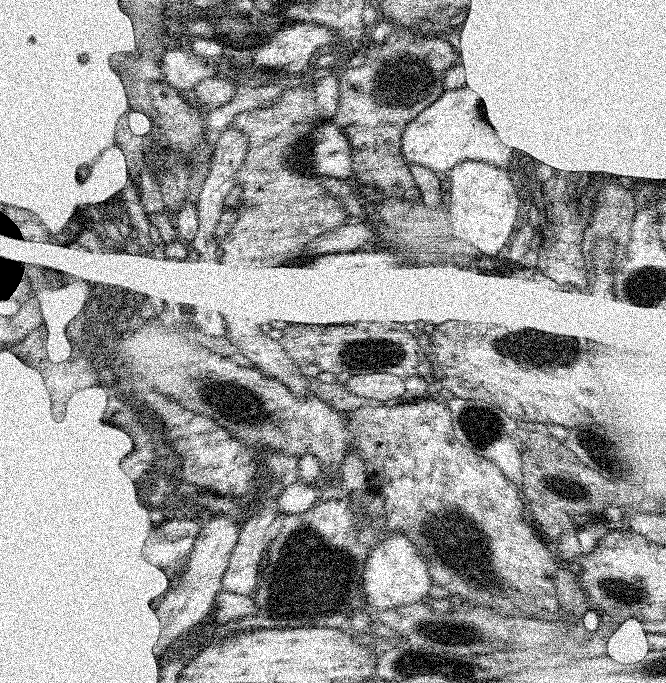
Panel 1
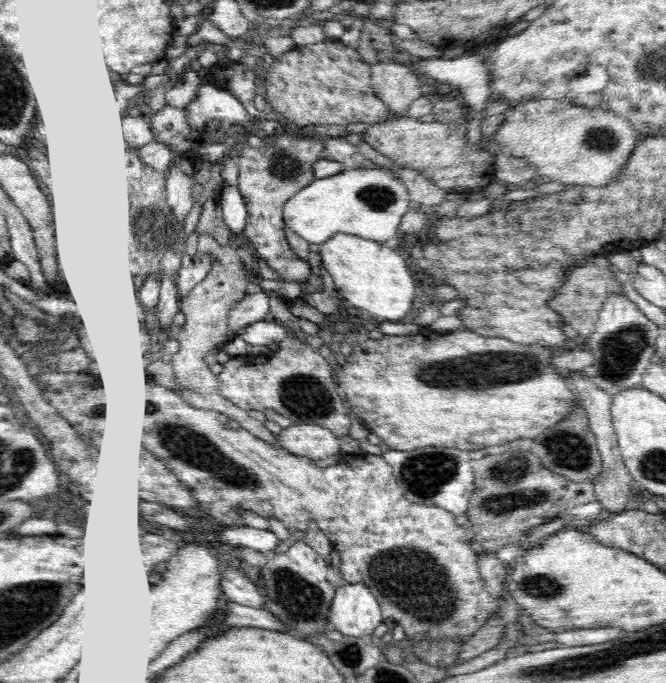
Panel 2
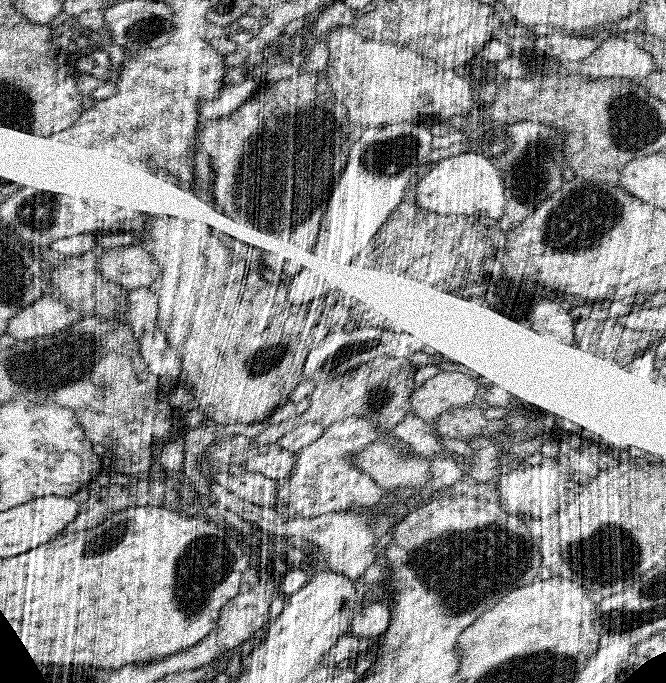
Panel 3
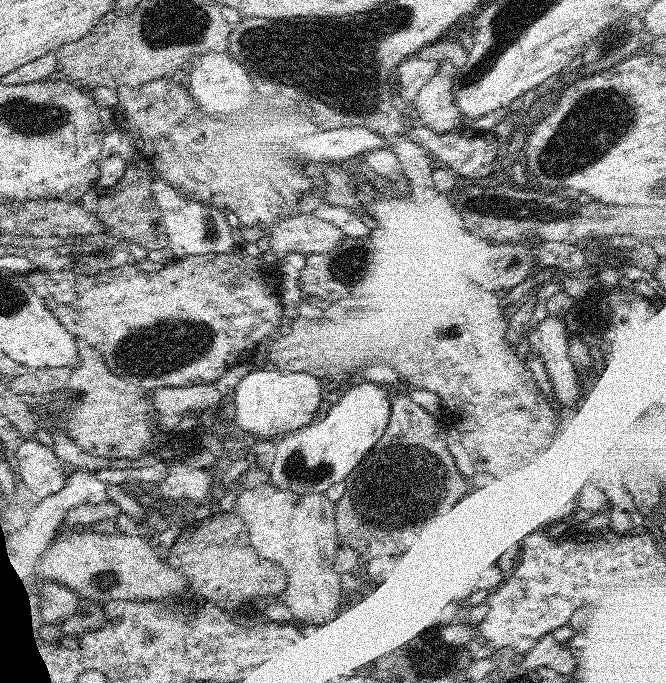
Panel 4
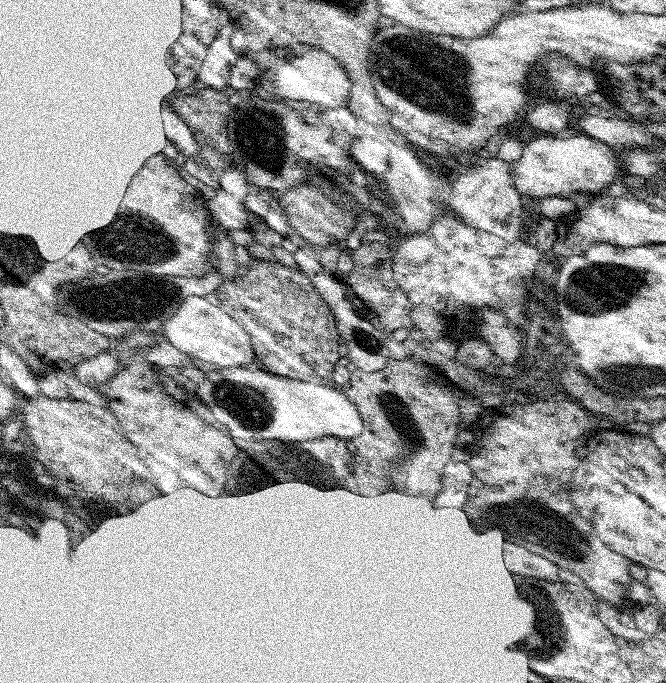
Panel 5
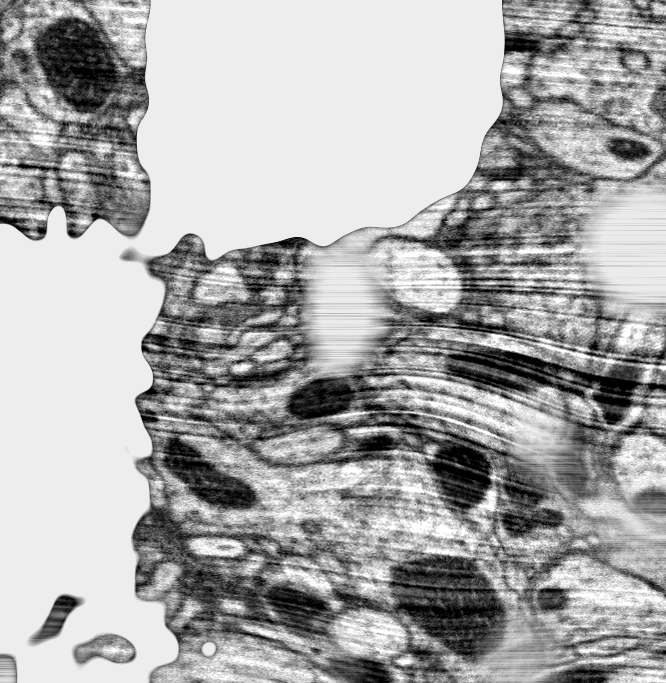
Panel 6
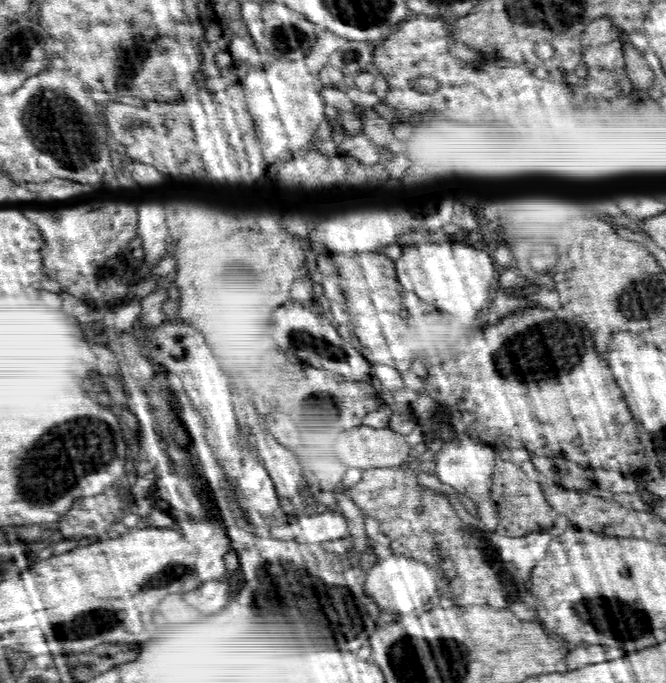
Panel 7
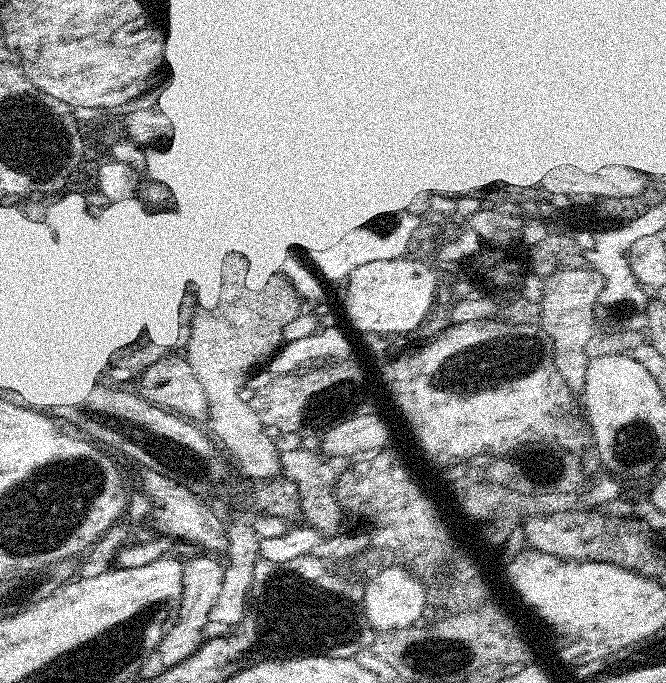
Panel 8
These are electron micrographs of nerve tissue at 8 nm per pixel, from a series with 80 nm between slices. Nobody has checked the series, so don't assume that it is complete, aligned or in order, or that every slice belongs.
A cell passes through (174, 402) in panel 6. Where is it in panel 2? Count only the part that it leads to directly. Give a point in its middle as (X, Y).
(206, 309)

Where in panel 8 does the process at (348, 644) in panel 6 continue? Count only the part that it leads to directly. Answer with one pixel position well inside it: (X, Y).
(393, 601)

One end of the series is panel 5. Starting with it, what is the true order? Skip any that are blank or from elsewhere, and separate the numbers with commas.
5, 3, 7, 4, 8, 1, 2, 6

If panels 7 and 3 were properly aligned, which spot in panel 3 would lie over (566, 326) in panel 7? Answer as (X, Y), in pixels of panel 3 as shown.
(585, 190)

